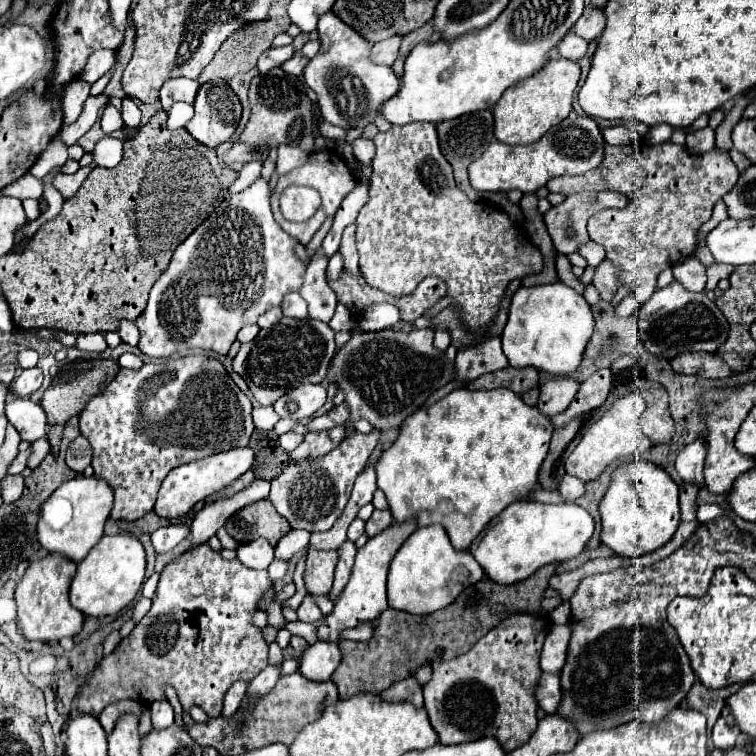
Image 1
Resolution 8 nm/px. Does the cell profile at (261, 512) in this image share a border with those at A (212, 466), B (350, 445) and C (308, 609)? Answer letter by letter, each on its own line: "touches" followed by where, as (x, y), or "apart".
A: apart
B: touches (280, 513)
C: apart

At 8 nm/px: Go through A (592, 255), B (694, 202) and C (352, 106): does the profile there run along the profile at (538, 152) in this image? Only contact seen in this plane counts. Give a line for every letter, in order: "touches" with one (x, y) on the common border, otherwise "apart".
A: apart
B: touches (579, 174)
C: apart

